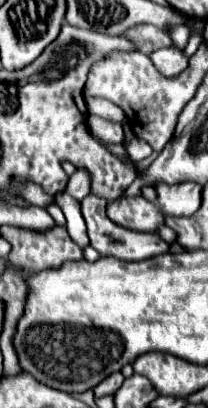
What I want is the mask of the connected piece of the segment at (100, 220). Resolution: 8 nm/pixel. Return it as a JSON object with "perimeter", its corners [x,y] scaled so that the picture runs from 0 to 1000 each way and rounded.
{"perimeter":[[[423,478],[394,488],[394,527],[413,537],[423,551],[423,581],[433,581],[433,600],[500,630],[558,630],[577,640],[673,640],[673,635],[721,635],[731,625],[779,625],[817,615],[817,600],[769,586],[750,571],[673,571],[673,566],[615,566],[596,556],[567,556],[558,547],[538,547],[510,532],[510,493],[462,483],[462,478]]]}

